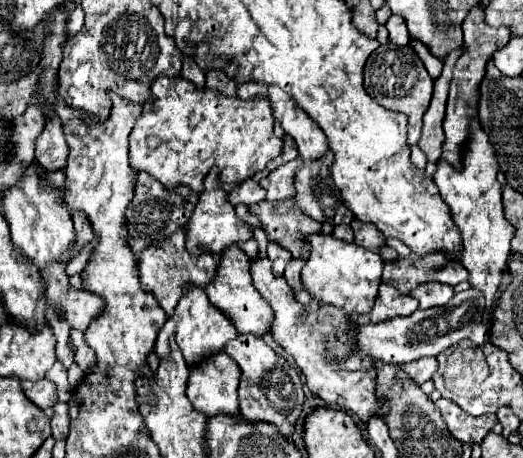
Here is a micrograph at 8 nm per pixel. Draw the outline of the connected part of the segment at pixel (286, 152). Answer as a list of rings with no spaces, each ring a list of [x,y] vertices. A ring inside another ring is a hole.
[[[286,136],[284,138],[284,148],[282,148],[282,154],[278,156],[278,158],[274,158],[266,168],[268,170],[276,170],[276,168],[280,168],[282,164],[286,164],[286,162],[290,162],[290,160],[294,160],[294,158],[298,158],[298,150],[296,150],[296,142],[290,138],[290,136]]]

